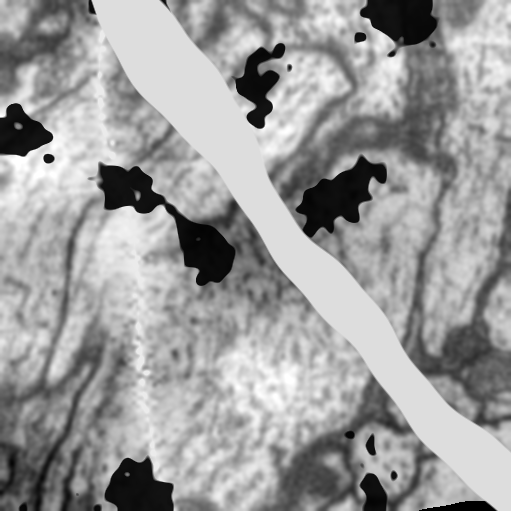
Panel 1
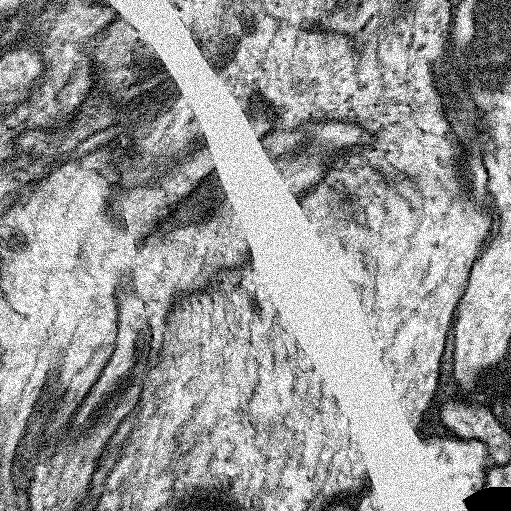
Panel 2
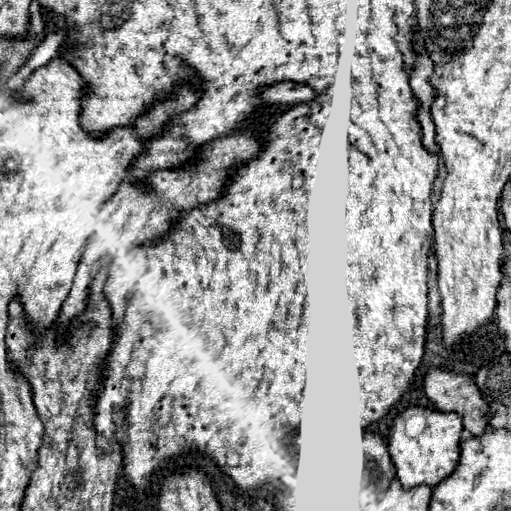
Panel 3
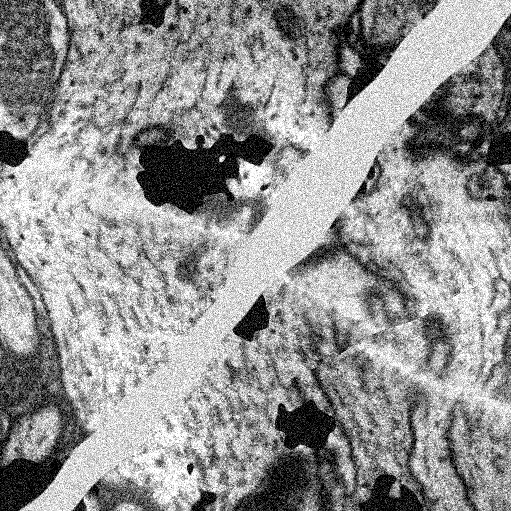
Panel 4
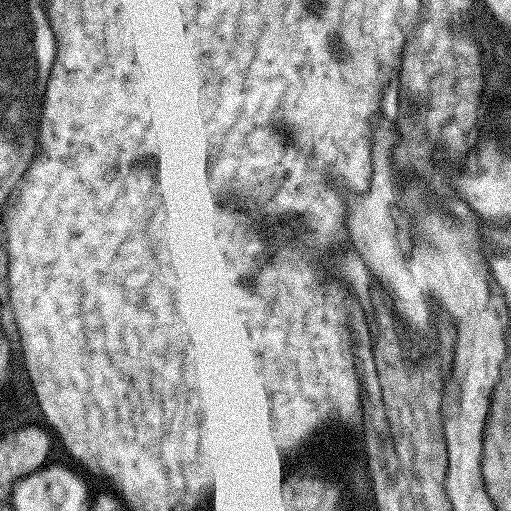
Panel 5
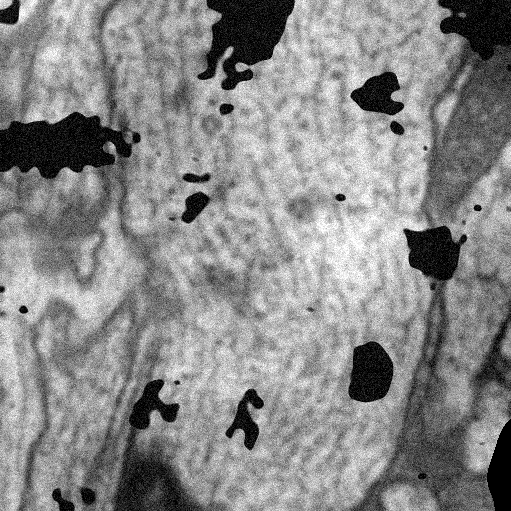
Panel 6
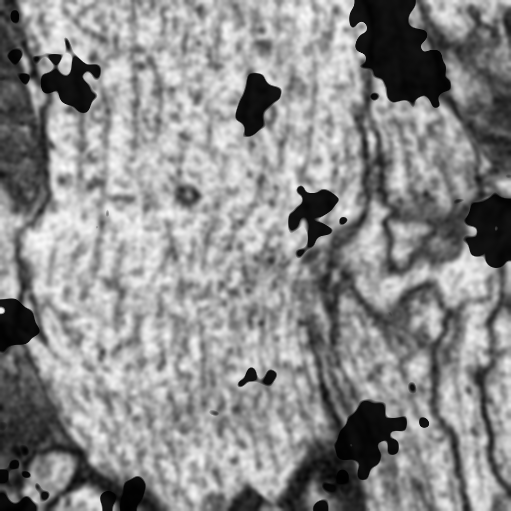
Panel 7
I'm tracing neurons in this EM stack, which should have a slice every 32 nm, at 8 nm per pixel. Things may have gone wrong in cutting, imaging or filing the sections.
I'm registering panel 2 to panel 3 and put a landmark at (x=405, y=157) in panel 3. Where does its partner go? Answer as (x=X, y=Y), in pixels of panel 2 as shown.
(x=456, y=208)

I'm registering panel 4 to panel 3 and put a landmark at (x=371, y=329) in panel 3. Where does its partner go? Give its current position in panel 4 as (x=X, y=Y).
(x=102, y=348)

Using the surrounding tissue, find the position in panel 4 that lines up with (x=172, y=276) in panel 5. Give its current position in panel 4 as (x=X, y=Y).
(x=157, y=256)

